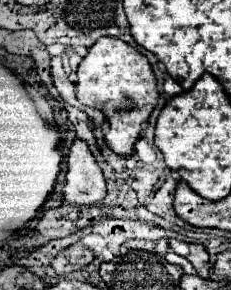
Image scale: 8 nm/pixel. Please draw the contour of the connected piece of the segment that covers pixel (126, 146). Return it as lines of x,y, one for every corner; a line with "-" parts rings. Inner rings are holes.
104,37
88,49
88,55
78,65
76,99
86,107
94,107
104,113
110,123
110,131
104,135
108,147
114,153
128,157
134,153
134,143
140,139
142,123
150,117
158,103
156,77
142,53
120,39

